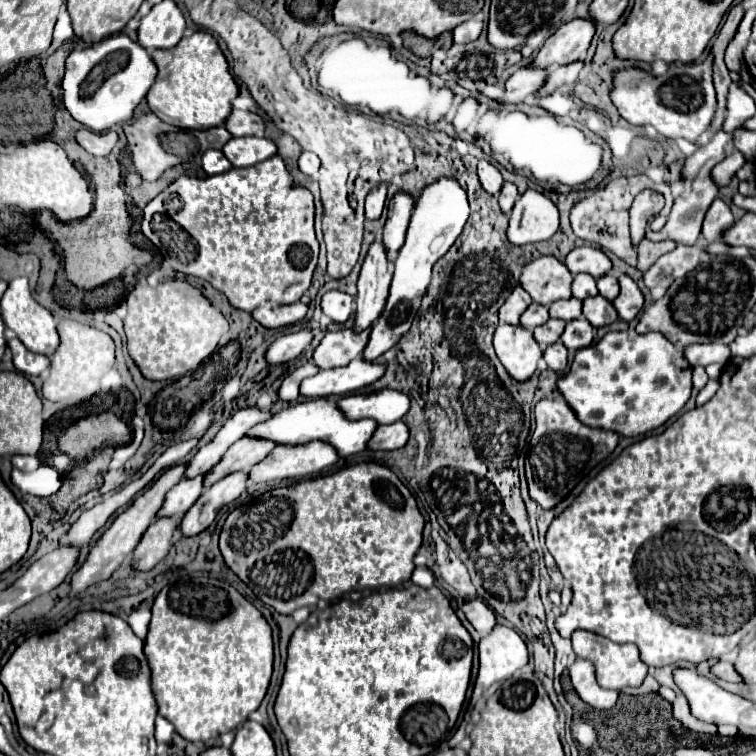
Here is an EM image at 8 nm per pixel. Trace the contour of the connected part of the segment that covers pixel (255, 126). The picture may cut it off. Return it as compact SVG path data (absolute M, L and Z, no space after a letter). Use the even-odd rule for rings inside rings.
M233 110L225 122L225 128L229 128L233 136L263 136L265 120L255 112Z

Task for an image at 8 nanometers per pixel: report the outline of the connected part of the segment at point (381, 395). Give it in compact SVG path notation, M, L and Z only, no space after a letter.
M379 390L369 394L349 394L339 400L339 410L347 420L373 418L377 424L393 424L409 410L409 396L393 396L395 390Z

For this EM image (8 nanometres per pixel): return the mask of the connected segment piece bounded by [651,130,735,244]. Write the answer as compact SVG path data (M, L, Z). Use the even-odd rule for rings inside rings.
M719 130L713 140L707 144L707 146L701 146L693 156L689 156L685 160L685 166L681 170L681 180L683 180L683 192L675 198L675 204L673 204L673 210L669 214L669 220L665 224L665 228L657 234L651 236L651 240L665 240L665 238L671 238L675 240L677 244L693 244L697 238L699 238L699 230L701 230L701 222L703 222L703 216L707 212L707 208L711 206L711 202L717 198L719 194L719 188L711 182L711 168L721 162L723 158L727 158L731 152L735 150L733 146L733 132L723 132Z

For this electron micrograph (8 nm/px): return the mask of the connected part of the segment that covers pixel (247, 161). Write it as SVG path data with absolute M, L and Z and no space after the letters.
M231 138L223 148L223 154L233 166L253 166L271 158L275 152L277 146L269 138Z

